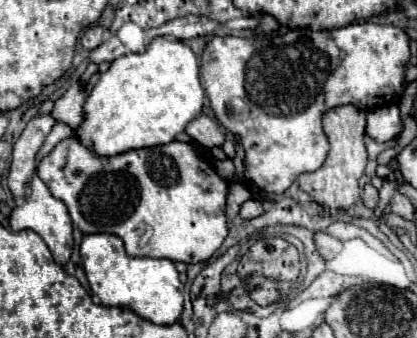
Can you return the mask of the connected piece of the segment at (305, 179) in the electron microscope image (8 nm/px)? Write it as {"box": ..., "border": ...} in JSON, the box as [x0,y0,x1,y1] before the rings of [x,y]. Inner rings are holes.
{"box":[297,104,367,210],"border":[[[351,104],[337,106],[325,114],[323,130],[325,130],[325,134],[329,138],[329,146],[331,146],[327,160],[317,172],[301,174],[297,178],[297,182],[299,182],[299,188],[311,196],[313,202],[327,206],[327,208],[349,210],[361,198],[359,178],[367,164],[367,152],[365,152],[365,144],[363,144],[365,112]]]}

